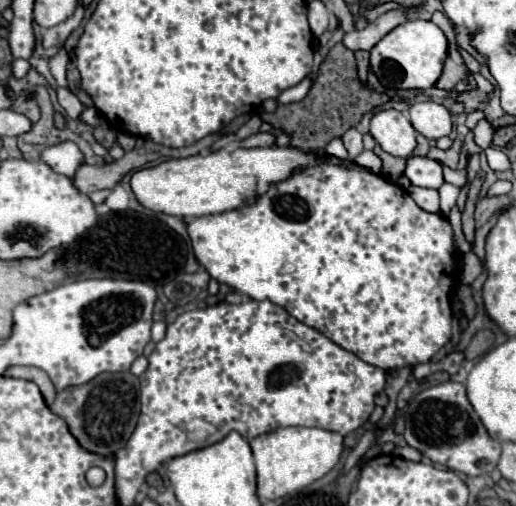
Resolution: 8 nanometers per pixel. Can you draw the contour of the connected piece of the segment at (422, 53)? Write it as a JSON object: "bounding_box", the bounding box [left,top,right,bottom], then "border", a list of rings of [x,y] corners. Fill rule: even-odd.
{"bounding_box":[371,21,447,89],"border":[[[407,21],[371,49],[371,69],[387,89],[429,89],[437,83],[447,57],[447,39],[431,21]]]}

